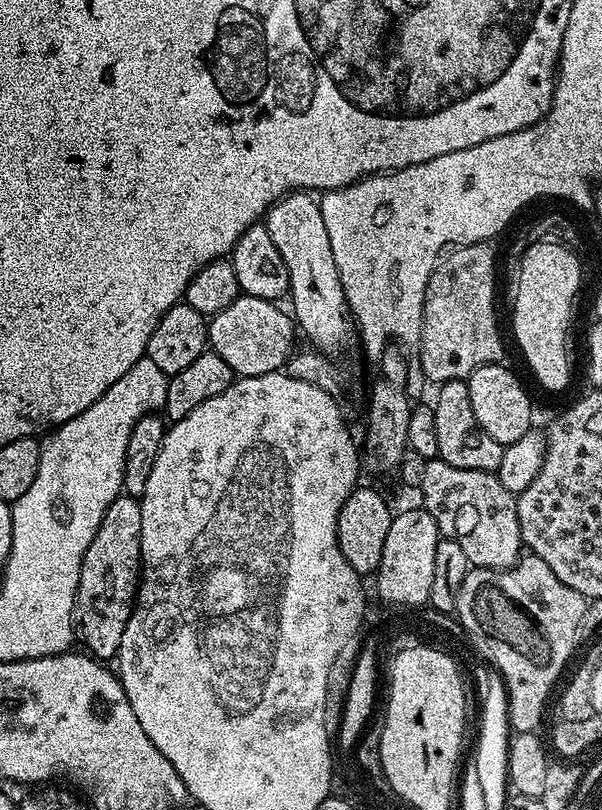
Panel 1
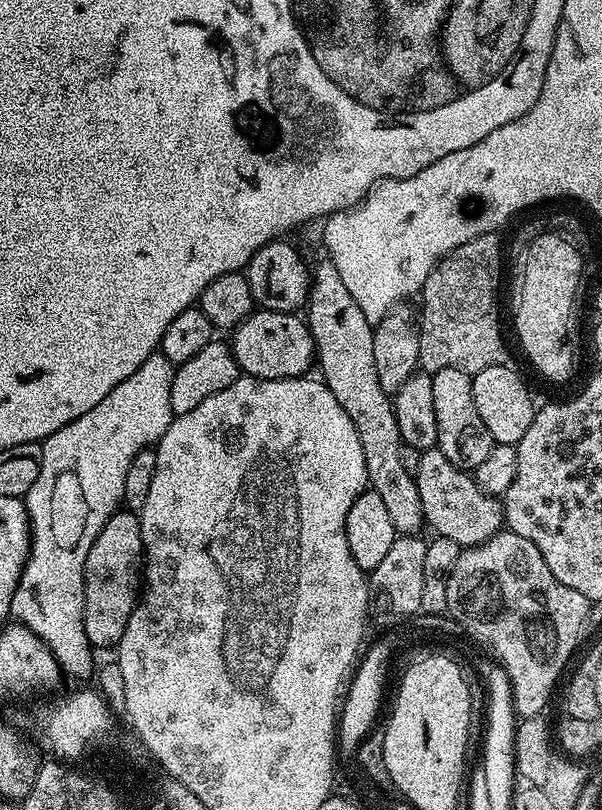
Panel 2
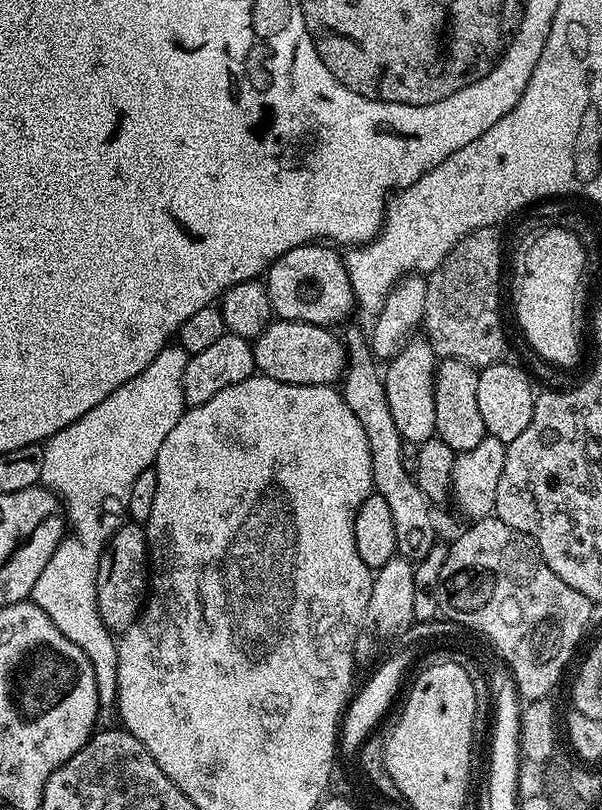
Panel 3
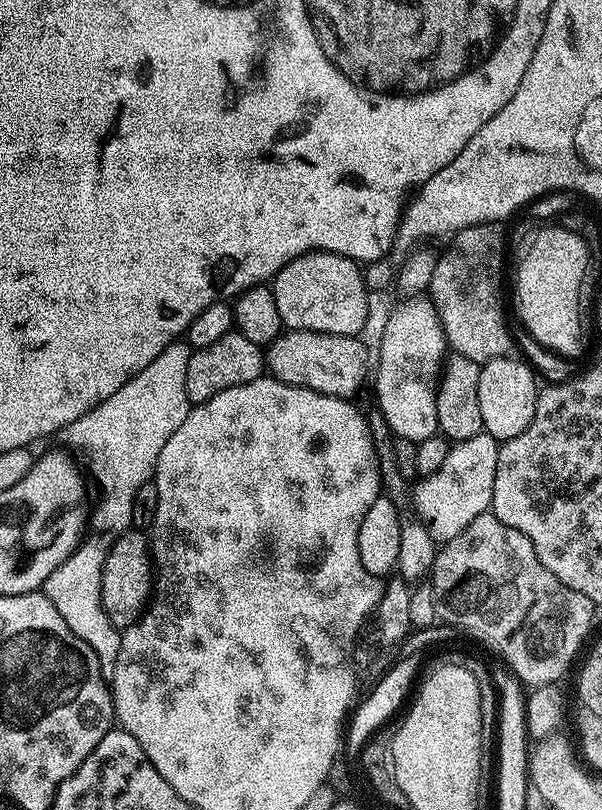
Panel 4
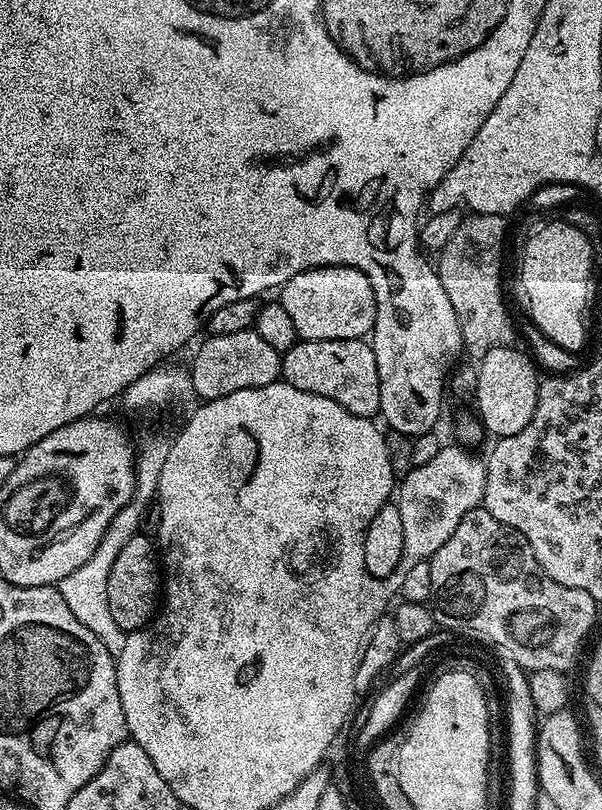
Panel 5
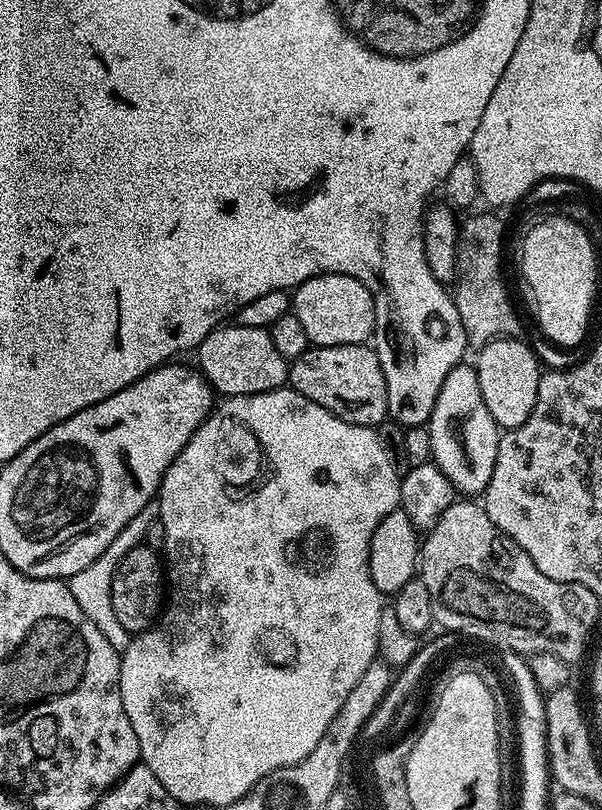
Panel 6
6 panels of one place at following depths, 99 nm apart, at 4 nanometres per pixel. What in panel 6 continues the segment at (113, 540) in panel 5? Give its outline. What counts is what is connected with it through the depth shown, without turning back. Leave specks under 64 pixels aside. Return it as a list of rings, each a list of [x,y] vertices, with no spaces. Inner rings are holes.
[[[148,510],[139,512],[124,527],[122,534],[118,534],[118,538],[114,538],[114,542],[106,550],[102,550],[102,554],[98,558],[94,558],[94,562],[90,562],[90,566],[86,566],[83,572],[74,574],[67,581],[68,589],[74,594],[74,600],[78,602],[78,606],[82,606],[82,614],[86,614],[86,618],[90,618],[90,622],[94,622],[94,626],[98,626],[98,630],[102,630],[102,638],[106,638],[106,642],[110,642],[110,646],[114,646],[116,651],[121,654],[128,648],[130,633],[126,630],[126,626],[122,626],[122,622],[118,622],[118,614],[114,614],[112,583],[122,558],[126,558],[129,550],[137,547],[145,539],[147,528],[154,521],[153,513],[152,515],[150,513],[151,511]]]

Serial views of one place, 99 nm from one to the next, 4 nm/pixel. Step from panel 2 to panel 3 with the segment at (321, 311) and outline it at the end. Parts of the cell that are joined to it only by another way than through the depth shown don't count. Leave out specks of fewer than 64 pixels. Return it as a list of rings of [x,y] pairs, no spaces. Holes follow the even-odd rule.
[[[348,328],[342,332],[342,339],[346,349],[346,367],[342,377],[342,395],[346,406],[354,410],[354,418],[358,418],[363,432],[366,434],[366,442],[370,446],[370,470],[372,471],[372,487],[375,495],[386,498],[386,503],[390,506],[390,515],[394,518],[394,542],[396,543],[396,556],[409,562],[415,562],[426,558],[430,550],[438,542],[436,536],[436,520],[432,517],[433,505],[422,494],[418,486],[415,475],[410,471],[410,465],[402,462],[402,442],[398,426],[394,423],[394,417],[390,415],[390,402],[386,402],[386,390],[384,389],[384,378],[381,365],[376,356],[373,355],[369,344],[369,337],[363,332],[360,333],[356,328]]]

